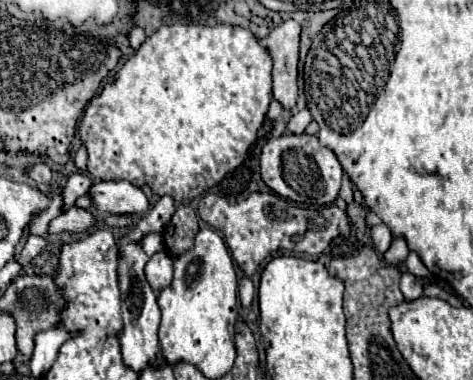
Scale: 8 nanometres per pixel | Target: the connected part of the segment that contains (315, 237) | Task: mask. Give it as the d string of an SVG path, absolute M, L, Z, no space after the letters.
M252 193L242 203L228 203L218 195L204 195L198 203L198 213L204 223L224 235L224 241L244 275L254 275L258 263L264 263L276 253L316 257L328 247L332 237L346 235L352 229L346 213L336 205L304 209L276 193Z

